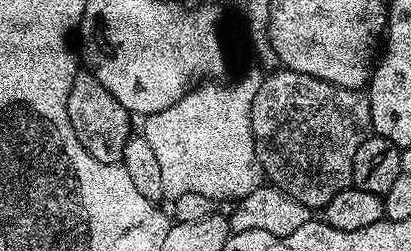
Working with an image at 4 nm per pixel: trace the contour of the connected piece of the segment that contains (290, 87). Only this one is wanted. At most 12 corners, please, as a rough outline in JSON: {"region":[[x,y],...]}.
{"region":[[293,70],[252,105],[263,177],[323,211],[371,130],[364,90]]}

